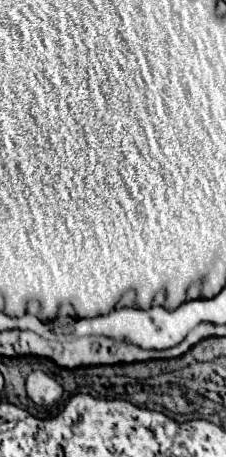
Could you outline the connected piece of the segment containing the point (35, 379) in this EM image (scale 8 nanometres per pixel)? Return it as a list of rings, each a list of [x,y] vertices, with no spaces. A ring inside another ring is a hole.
[[[33,371],[27,377],[27,395],[33,403],[47,407],[55,405],[61,399],[63,387],[43,371]]]

